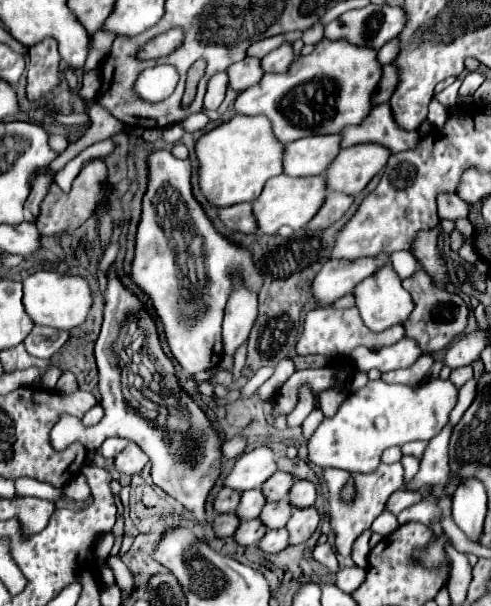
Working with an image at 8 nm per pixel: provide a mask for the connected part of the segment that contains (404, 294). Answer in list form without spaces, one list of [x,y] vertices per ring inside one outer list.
[[[384,265],[380,267],[374,275],[362,279],[354,291],[352,291],[354,299],[356,299],[356,307],[360,311],[360,317],[364,321],[364,325],[374,331],[374,333],[380,333],[380,331],[386,331],[388,327],[392,327],[394,323],[404,323],[406,317],[412,313],[414,309],[414,303],[412,303],[412,297],[410,293],[402,287],[400,283],[400,277],[396,275],[396,271],[392,269],[392,265]]]

